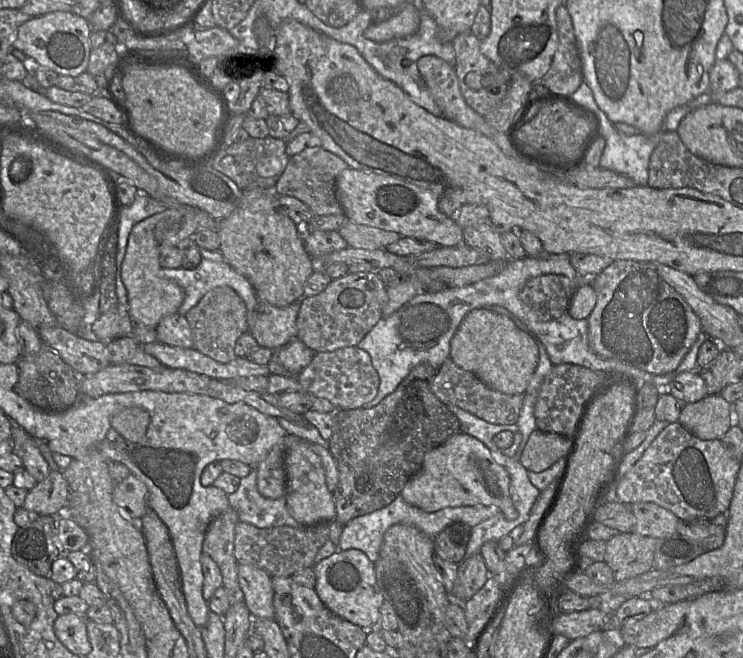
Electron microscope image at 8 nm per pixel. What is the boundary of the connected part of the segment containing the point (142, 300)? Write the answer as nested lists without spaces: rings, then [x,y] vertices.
[[[167,208],[136,223],[129,234],[122,262],[122,281],[127,291],[128,311],[134,322],[156,328],[160,320],[178,313],[185,299],[185,290],[173,280],[160,275],[159,257],[166,247],[175,247],[182,240],[193,236],[198,229],[194,212],[180,212]]]

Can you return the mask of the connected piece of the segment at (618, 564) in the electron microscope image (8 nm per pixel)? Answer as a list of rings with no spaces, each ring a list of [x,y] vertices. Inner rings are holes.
[[[636,532],[617,533],[608,540],[606,542],[605,562],[611,568],[615,581],[633,578],[653,569],[656,540]]]

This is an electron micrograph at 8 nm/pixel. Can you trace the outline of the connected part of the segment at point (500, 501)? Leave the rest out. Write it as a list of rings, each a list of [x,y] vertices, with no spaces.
[[[465,433],[454,434],[442,445],[425,454],[421,469],[406,483],[401,496],[404,501],[425,512],[436,512],[447,507],[495,505],[507,520],[518,516],[509,491],[510,477],[505,468],[498,464],[488,447],[479,439]]]

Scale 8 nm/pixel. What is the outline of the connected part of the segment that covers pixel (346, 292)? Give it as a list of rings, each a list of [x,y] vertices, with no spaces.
[[[376,270],[349,272],[332,279],[322,292],[304,296],[299,301],[297,338],[314,352],[357,346],[383,317],[382,309],[387,301],[386,288]]]

